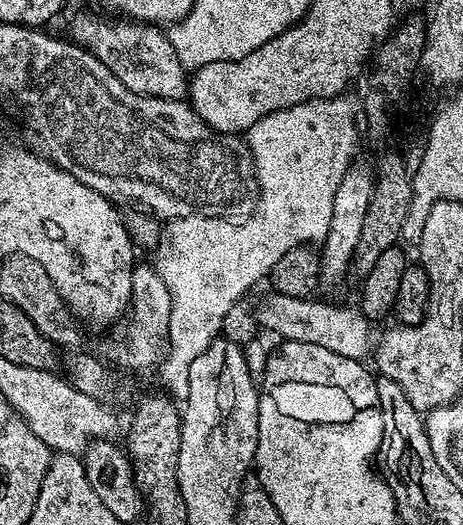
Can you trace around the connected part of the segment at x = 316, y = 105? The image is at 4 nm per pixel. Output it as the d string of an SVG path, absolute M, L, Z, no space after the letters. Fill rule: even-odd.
M338 96L335 98L309 98L306 102L300 102L294 106L289 106L285 110L279 110L275 114L263 116L250 130L247 132L247 141L249 143L249 151L253 157L253 163L257 169L257 189L259 197L257 200L257 208L243 221L230 220L228 218L174 218L168 223L167 238L169 234L169 251L161 258L159 269L163 280L167 284L167 292L171 292L173 303L171 304L171 320L169 321L169 348L167 357L163 363L163 371L165 370L165 382L168 393L174 399L184 400L189 395L189 373L191 372L191 364L195 361L195 356L207 349L213 341L221 334L221 325L227 316L227 312L231 312L231 308L236 302L242 301L246 296L245 293L260 280L261 277L272 275L275 264L279 264L279 260L283 260L283 256L287 252L291 252L291 248L296 246L304 246L306 244L320 244L325 241L327 232L331 228L331 208L335 208L335 194L339 188L339 184L343 180L343 176L349 171L350 166L354 165L357 154L357 122L359 126L359 118L353 115L353 102L349 96Z

